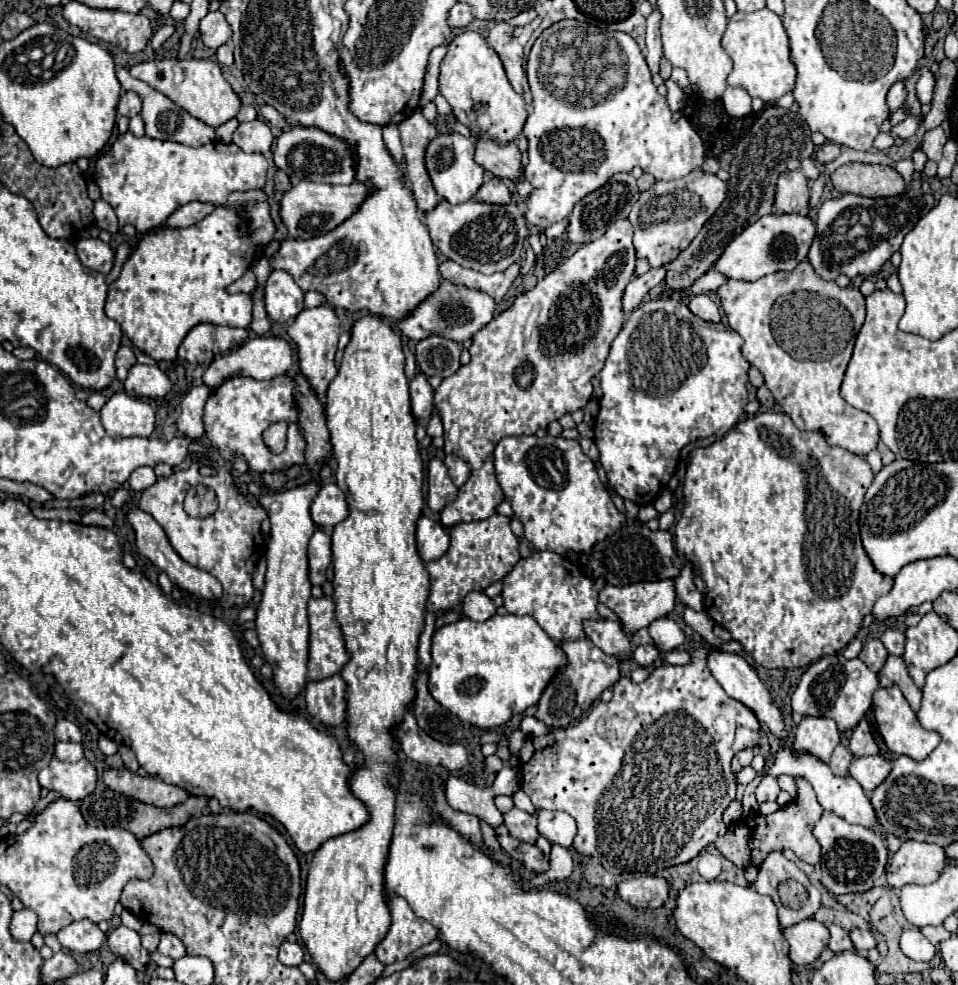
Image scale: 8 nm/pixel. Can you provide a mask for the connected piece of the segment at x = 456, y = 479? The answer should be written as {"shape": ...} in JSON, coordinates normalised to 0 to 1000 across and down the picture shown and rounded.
{"shape":[[[467,462],[465,464],[465,472],[469,476],[469,482],[471,482],[473,490],[477,494],[481,494],[487,488],[487,484],[490,484],[490,472],[481,464],[477,464],[477,462]]]}

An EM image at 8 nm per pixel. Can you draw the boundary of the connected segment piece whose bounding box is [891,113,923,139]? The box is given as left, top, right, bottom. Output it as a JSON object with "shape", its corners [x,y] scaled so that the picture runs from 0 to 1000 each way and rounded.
{"shape":[[[963,115],[961,117],[951,117],[943,125],[938,125],[936,129],[932,129],[930,137],[932,139],[941,139],[941,141],[949,141],[949,139],[953,139],[957,135],[961,123],[963,123]]]}

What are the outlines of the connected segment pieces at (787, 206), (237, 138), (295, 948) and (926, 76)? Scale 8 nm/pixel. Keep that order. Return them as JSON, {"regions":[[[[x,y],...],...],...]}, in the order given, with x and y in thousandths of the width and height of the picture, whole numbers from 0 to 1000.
{"regions":[[[[834,174],[815,176],[811,184],[811,196],[807,214],[809,216],[834,216],[844,208],[844,188],[842,180]]],[[[275,121],[252,125],[243,135],[243,145],[256,155],[279,155],[285,145],[285,135]]],[[[297,955],[293,961],[291,961],[291,976],[300,982],[306,982],[306,980],[312,980],[316,976],[316,963],[310,959],[310,957],[302,957]]],[[[972,72],[963,74],[961,80],[957,82],[957,98],[961,105],[970,105],[972,96],[974,96],[974,88],[976,88],[976,78]]]]}

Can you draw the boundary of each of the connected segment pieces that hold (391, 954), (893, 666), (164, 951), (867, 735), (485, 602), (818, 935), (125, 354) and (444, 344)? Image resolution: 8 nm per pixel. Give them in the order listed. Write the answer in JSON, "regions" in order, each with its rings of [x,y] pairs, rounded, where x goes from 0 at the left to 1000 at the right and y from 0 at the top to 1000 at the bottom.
{"regions":[[[[421,911],[408,913],[406,923],[408,943],[391,963],[394,974],[402,980],[421,976],[439,959],[446,959],[456,951],[456,943],[448,935],[437,933]]],[[[928,665],[922,679],[915,683],[918,685],[918,693],[920,697],[930,697],[930,695],[936,695],[945,710],[949,712],[949,716],[957,722],[959,720],[959,714],[961,714],[961,702],[957,699],[957,695],[953,693],[953,689],[949,687],[947,679],[945,679],[945,673],[941,667],[934,667],[934,665]]],[[[170,947],[168,949],[168,957],[166,957],[166,963],[164,963],[168,970],[174,970],[178,974],[187,974],[187,972],[193,972],[195,965],[193,965],[193,959],[189,957],[187,951],[178,949],[178,947]]],[[[897,732],[897,736],[890,740],[888,750],[886,750],[886,760],[892,769],[903,769],[903,766],[915,766],[915,754],[909,748],[909,740],[905,732]]],[[[492,600],[485,608],[483,608],[483,624],[494,628],[494,630],[508,630],[510,626],[515,626],[519,622],[515,610],[500,600]]],[[[840,933],[832,939],[817,943],[817,951],[826,959],[826,965],[824,965],[826,976],[834,982],[840,982],[857,970],[859,961],[863,961],[865,945],[859,937],[851,933]]],[[[128,350],[128,352],[122,356],[120,375],[122,375],[122,385],[124,385],[124,387],[130,387],[133,377],[135,377],[135,373],[137,373],[141,366],[143,366],[143,364],[141,364],[141,358],[139,358],[135,352]]],[[[450,340],[437,346],[433,352],[433,360],[435,360],[437,377],[448,383],[450,381],[469,383],[481,373],[479,371],[479,360],[481,360],[479,348],[456,342],[456,340]]]]}

